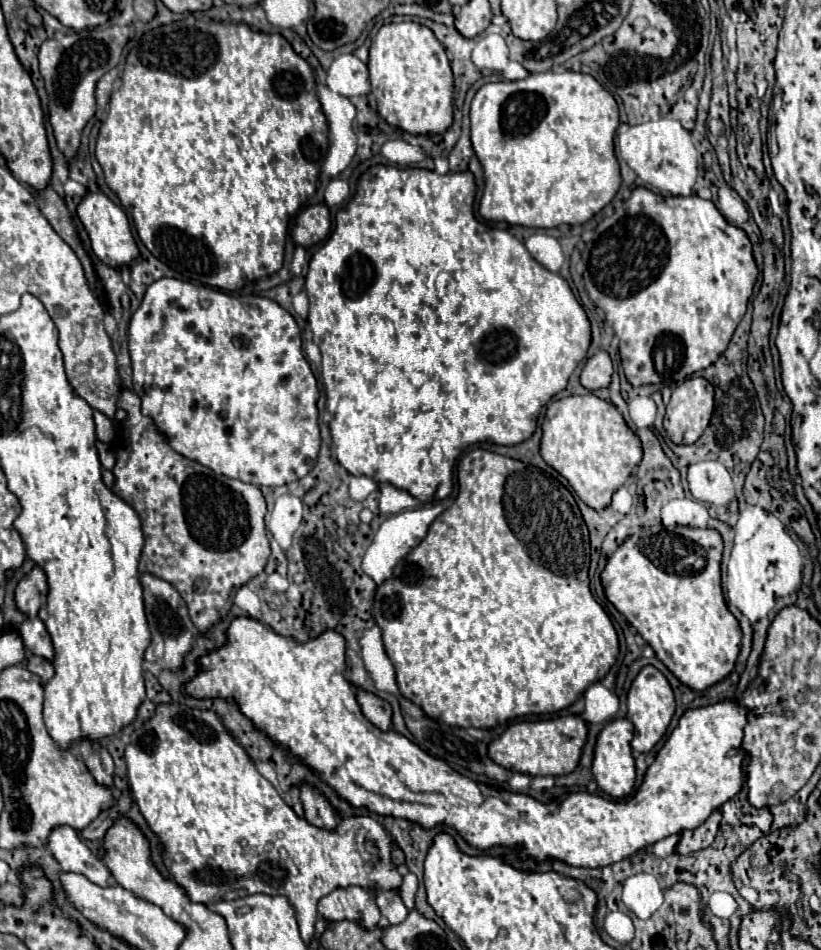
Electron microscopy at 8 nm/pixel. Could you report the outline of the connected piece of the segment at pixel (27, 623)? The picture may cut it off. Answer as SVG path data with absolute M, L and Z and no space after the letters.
M38 616L32 618L32 620L26 618L26 620L22 622L22 626L20 626L18 632L20 632L26 648L28 648L32 654L40 654L40 656L46 658L46 660L52 660L54 648L52 648L52 644L50 644L50 636L48 636L48 632L46 632L46 628L44 628L44 622L42 622Z

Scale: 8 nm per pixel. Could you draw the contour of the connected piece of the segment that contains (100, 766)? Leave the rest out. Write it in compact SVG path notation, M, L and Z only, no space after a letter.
M82 742L78 746L78 750L80 750L90 774L94 776L94 780L100 786L114 790L116 788L114 786L114 762L112 762L108 750L102 748L100 744L90 744L90 742Z

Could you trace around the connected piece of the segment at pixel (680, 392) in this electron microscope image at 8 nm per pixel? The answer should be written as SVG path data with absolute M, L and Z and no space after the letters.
M698 376L688 378L680 384L666 406L664 430L674 444L694 444L714 412L714 388L712 384Z

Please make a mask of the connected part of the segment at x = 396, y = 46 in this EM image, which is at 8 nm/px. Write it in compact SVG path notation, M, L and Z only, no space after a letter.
M416 22L382 26L370 46L368 70L378 114L390 126L414 136L444 134L452 126L454 84L450 60L430 28Z

